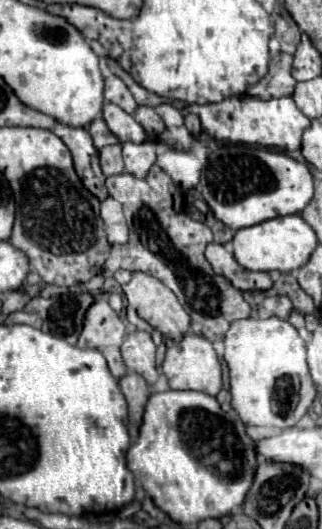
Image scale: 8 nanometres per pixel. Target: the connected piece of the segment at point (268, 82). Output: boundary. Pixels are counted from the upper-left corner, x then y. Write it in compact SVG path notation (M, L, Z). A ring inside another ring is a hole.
M275 54L269 62L269 72L263 76L253 88L247 90L249 96L261 98L261 100L271 100L271 98L281 98L281 96L291 96L295 88L295 80L291 76L291 54Z

